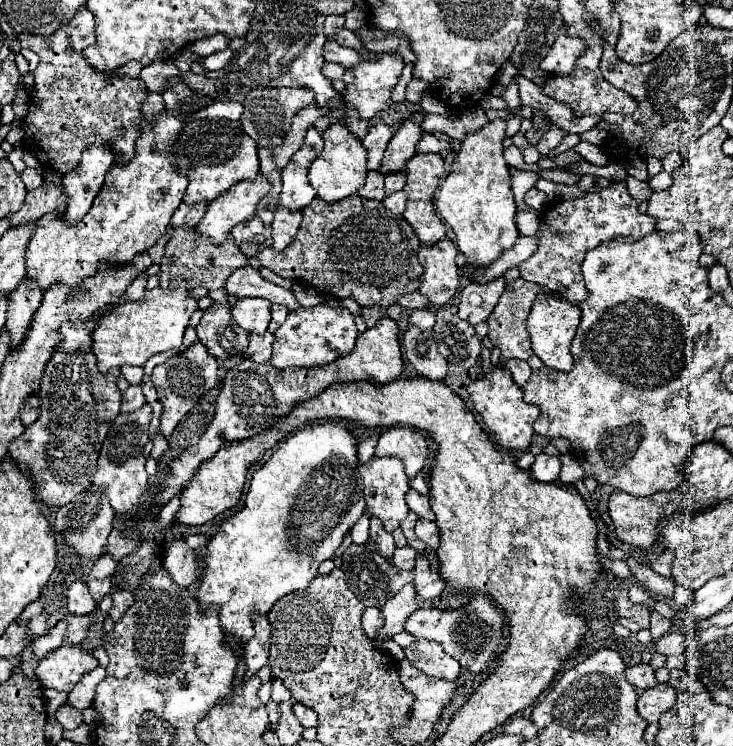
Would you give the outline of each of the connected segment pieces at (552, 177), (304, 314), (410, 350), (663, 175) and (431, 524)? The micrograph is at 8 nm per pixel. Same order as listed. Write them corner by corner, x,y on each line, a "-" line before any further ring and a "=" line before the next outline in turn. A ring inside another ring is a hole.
539,168
541,178
552,181
554,183
562,183
567,185
575,185
580,180
581,176
566,172
564,169
546,170
=
317,305
317,307
303,307
297,311
291,311
285,319
285,323
275,331
275,343
273,343
273,355
271,365
277,369
285,367
323,367
331,361
337,361
339,357
351,353
357,341
357,327
355,317
351,311
333,309
329,305
=
409,327
403,335
403,351
421,377
443,381
447,375
447,361
439,355
433,333
=
661,171
659,175
655,175
655,177
649,179
649,185
653,187
653,191
667,189
671,183
673,183
673,177
671,177
671,173
667,173
667,171
=
419,519
415,525
415,533
421,541
427,543
427,547
431,547
433,551
439,547
439,529
435,525
435,521
427,521
427,519

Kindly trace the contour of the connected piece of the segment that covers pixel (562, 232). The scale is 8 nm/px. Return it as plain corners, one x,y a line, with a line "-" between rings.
611,183
597,193
585,193
583,197
571,197
567,201
547,205
541,213
539,231
535,235
537,251
519,263
517,269
525,281
543,285
559,293
569,303
579,305
587,299
587,289
581,275
581,263
587,249
619,235
641,239
655,229
657,219
639,211
639,201
629,195
627,183

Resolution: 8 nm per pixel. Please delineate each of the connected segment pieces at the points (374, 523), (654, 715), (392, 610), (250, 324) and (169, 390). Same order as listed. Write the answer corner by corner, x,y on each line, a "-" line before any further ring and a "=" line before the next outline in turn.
371,517
371,539
375,541
375,547
379,551
381,557
385,557
387,561
391,561
393,551
395,551
395,543
393,543
393,535
387,533
383,529
383,523
379,523
379,519
=
657,683
639,695
637,713
647,723
657,723
659,715
671,709
671,703
675,703
675,689
669,683
=
405,585
393,599
389,599
381,607
383,615
383,627
377,631
379,639
391,639
395,633
403,631
403,621
419,609
419,601
415,599
415,589
413,585
=
239,299
233,307
231,307
231,315
237,321
239,327
243,327
247,333
257,333
263,335
267,331
269,319
271,319
271,311
269,311
271,303
267,299
=
197,341
191,349
167,359
163,365
157,365
153,369
153,385
157,389
159,401
163,403
163,413
161,413
161,435
163,437
171,437
173,429
177,427
177,423
187,415
187,411
201,399
205,397
217,383
217,359
203,349
203,345

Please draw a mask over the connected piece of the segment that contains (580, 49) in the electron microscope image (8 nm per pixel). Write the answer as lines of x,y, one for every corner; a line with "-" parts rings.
563,23
555,35
549,53
541,59
539,67
551,75
571,75
577,59
587,51
587,43
581,37
571,37

